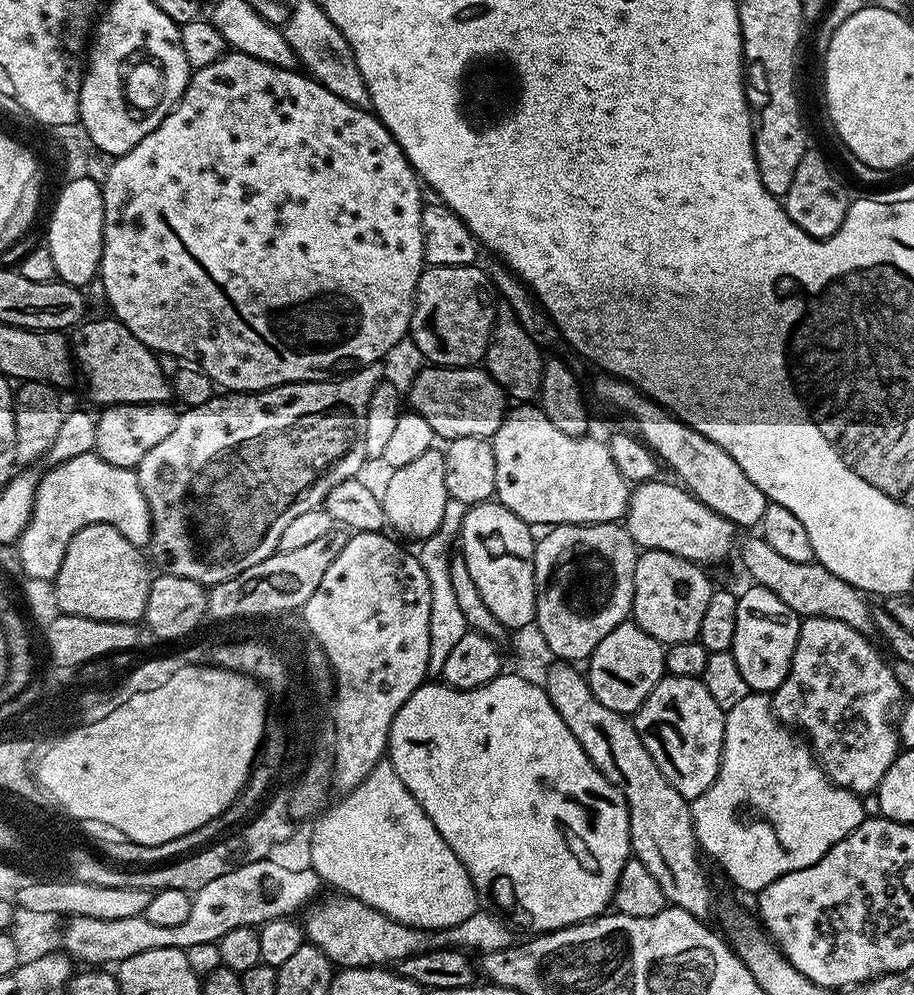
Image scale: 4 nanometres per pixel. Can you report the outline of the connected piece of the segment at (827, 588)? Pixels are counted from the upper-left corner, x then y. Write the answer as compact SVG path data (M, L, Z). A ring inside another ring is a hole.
M752 534L748 541L741 543L738 548L740 560L745 570L750 574L755 585L766 588L776 594L796 614L802 618L820 616L835 618L846 622L854 630L864 635L869 635L875 629L875 619L872 610L869 610L867 600L859 589L831 574L824 566L813 560L810 563L792 562L788 558L782 558L770 546L766 546L764 537Z

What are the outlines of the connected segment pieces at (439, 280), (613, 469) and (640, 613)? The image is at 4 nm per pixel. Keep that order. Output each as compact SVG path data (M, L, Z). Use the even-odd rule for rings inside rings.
M425 267L416 283L416 299L412 301L410 337L429 365L471 368L485 359L492 325L496 323L496 306L492 277L483 267Z
M532 402L521 403L513 412L511 409L490 439L496 471L495 499L530 526L611 524L627 513L630 485L618 474L618 466L614 466L614 458L610 458L610 450L603 439L595 440L592 434L571 436L558 430L558 426L554 426L544 411Z
M644 550L636 557L634 566L634 598L632 599L631 619L646 634L650 634L661 644L667 646L697 639L700 635L702 618L706 615L706 606L710 602L714 591L714 584L708 581L708 576L701 565L675 556L662 550Z

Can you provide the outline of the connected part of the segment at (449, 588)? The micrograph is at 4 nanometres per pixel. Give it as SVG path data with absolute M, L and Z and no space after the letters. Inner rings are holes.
M448 498L446 506L444 506L442 522L437 532L421 541L416 552L419 565L425 571L427 581L430 584L430 658L427 662L427 670L429 675L432 676L443 673L446 658L450 656L450 651L454 650L459 639L463 638L466 632L469 631L466 618L463 617L462 610L459 609L458 601L455 599L449 564L467 509L468 505L464 502Z

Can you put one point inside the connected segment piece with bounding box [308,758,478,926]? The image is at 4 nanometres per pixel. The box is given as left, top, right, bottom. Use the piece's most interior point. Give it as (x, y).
(376, 844)

